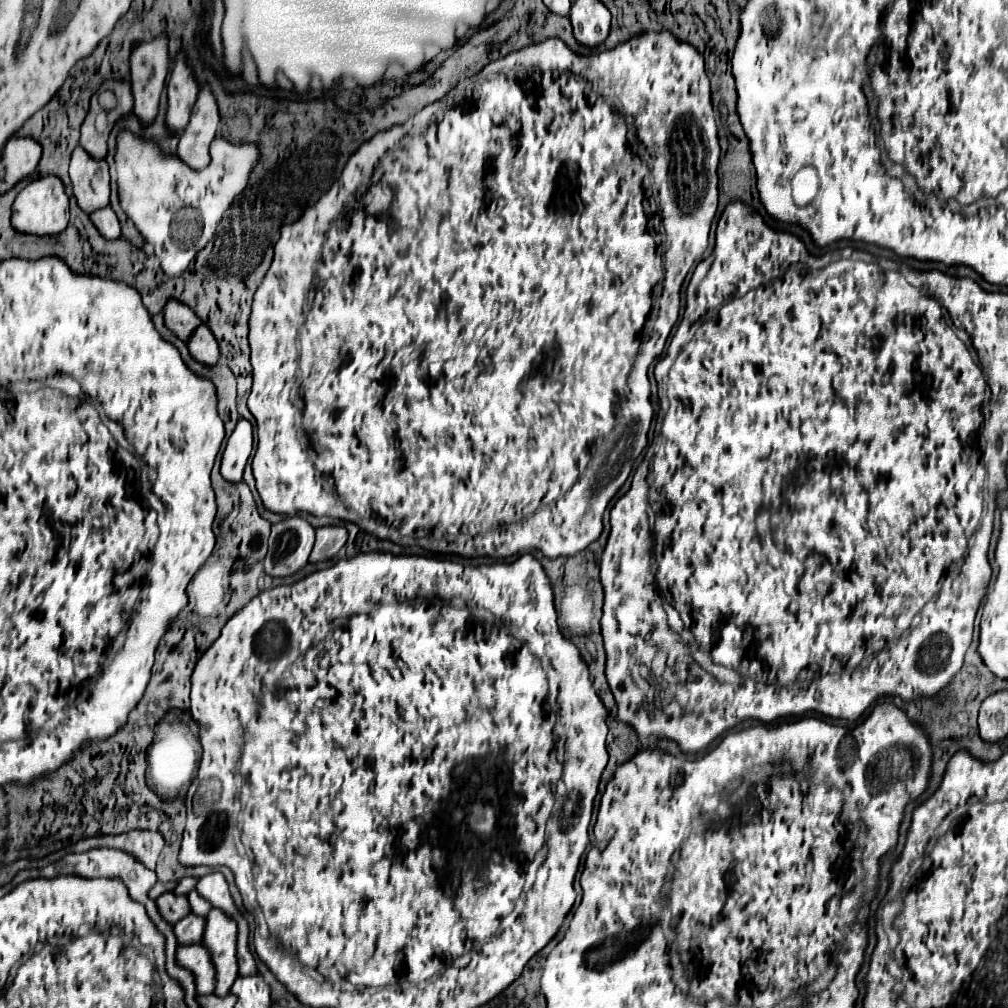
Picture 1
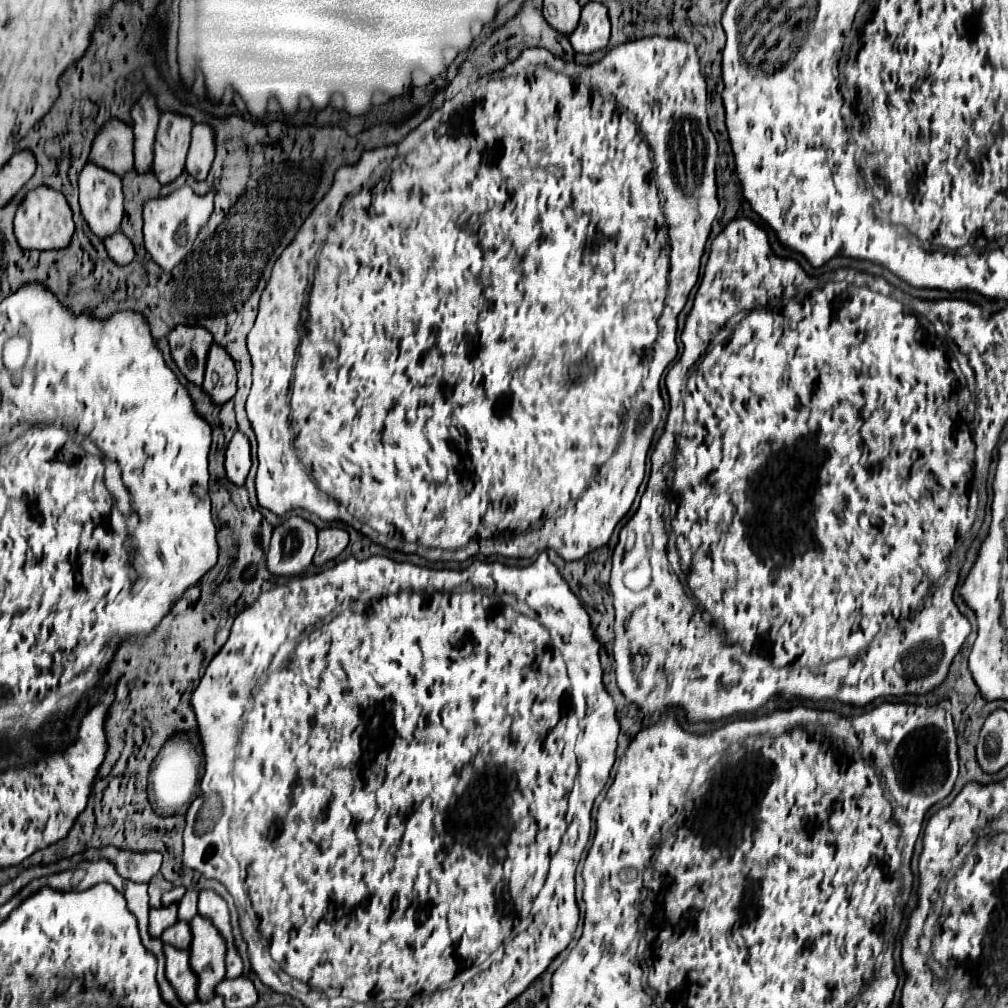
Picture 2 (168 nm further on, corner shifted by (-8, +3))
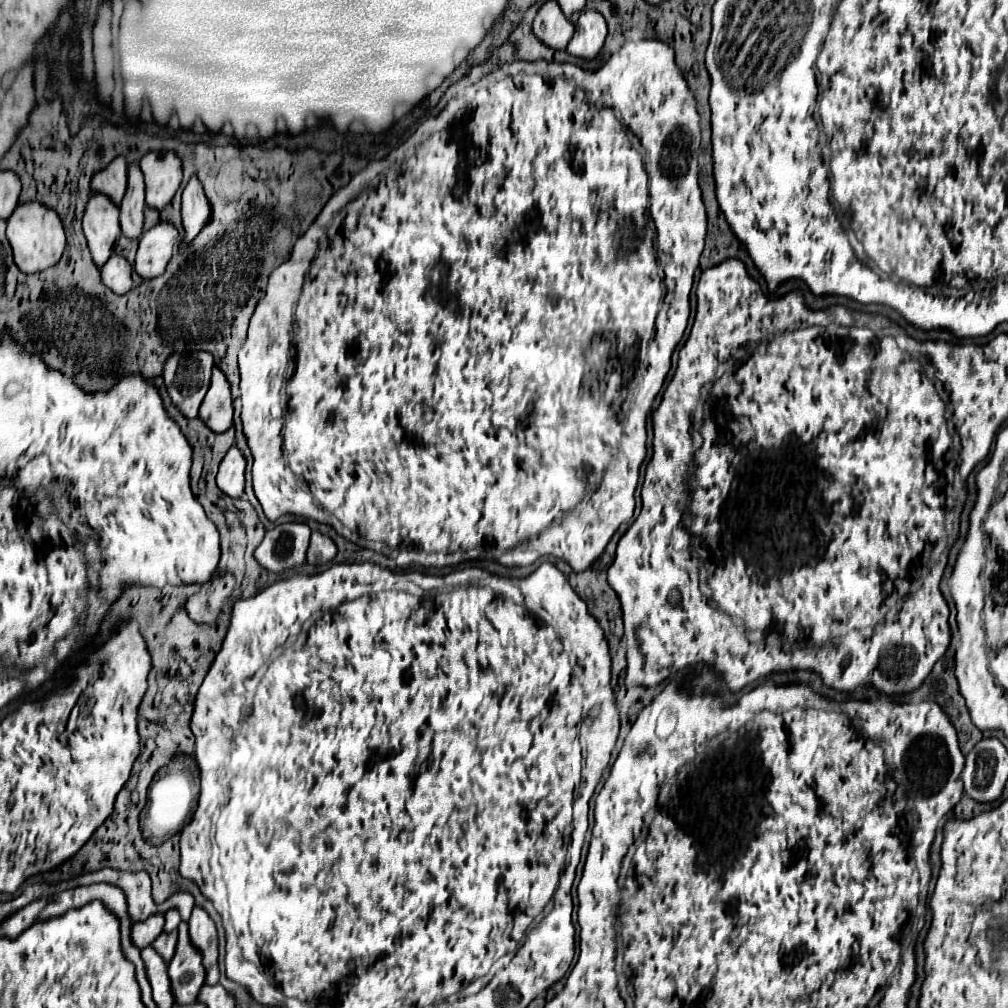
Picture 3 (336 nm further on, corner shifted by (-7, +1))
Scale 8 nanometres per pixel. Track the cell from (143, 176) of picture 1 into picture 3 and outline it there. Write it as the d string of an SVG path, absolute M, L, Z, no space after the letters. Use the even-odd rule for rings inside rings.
M158 221L152 229L148 229L136 253L136 271L144 279L152 279L164 273L168 261L172 259L172 251L180 241L178 229L170 221Z

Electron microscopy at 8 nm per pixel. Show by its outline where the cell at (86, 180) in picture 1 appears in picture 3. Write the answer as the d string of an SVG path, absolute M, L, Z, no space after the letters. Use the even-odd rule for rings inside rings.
M92 191L86 203L82 225L92 259L100 267L114 253L114 245L120 237L120 207L114 205L108 195Z

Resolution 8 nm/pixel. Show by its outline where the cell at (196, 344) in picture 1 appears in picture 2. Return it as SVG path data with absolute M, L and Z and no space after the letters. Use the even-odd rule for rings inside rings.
M211 345L207 367L205 367L203 389L211 397L211 401L215 401L215 405L225 405L235 395L237 389L235 361L219 345Z

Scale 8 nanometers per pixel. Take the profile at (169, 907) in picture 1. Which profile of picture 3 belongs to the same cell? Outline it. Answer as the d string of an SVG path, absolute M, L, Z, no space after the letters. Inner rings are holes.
M156 913L144 921L134 923L134 945L144 949L152 945L152 941L164 931L164 913Z

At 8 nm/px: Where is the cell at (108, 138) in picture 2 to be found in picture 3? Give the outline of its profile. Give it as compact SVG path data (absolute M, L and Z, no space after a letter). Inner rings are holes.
M122 155L114 157L108 167L94 173L90 185L98 193L106 193L114 203L120 203L126 193L126 159Z

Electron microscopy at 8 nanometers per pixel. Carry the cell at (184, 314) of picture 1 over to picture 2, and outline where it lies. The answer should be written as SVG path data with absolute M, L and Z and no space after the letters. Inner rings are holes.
M177 325L167 339L169 339L169 347L171 347L171 359L177 365L177 369L181 371L181 375L189 383L201 385L207 353L213 343L211 333L207 329L199 329L199 327Z

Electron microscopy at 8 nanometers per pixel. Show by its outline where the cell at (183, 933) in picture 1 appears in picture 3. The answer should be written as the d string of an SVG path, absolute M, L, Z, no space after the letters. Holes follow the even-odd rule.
M172 931L172 933L162 933L162 935L152 943L152 947L154 947L154 949L166 959L166 963L168 963L168 959L174 957L176 941L178 941L178 933L176 933L176 931Z

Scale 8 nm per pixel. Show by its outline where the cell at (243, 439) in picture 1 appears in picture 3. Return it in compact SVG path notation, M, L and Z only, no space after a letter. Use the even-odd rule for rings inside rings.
M232 445L220 463L220 471L216 475L218 487L230 497L242 497L244 469L246 469L246 459L244 459L242 451L236 445Z

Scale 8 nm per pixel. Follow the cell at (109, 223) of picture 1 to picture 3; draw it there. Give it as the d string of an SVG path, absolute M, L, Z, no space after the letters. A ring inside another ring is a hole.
M114 253L102 267L100 267L100 273L102 273L102 283L106 287L110 287L114 293L126 293L134 287L132 283L132 267L128 263L126 257Z

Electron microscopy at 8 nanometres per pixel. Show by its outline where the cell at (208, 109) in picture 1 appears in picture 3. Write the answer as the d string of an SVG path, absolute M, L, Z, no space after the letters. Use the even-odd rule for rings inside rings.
M194 173L182 193L182 223L186 229L184 241L194 239L198 231L204 227L204 223L208 221L208 217L210 217L210 205L204 195L202 183Z

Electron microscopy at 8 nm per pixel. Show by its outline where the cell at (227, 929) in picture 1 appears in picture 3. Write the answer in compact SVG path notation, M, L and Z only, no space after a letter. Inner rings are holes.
M188 923L178 927L176 955L168 965L170 979L174 983L174 995L178 1005L190 1005L198 999L198 991L206 983L206 969L202 967L202 953L196 951L188 937Z

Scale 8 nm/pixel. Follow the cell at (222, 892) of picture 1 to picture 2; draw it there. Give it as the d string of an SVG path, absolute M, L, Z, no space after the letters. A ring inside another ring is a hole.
M199 891L197 913L201 917L207 917L211 923L215 923L215 929L227 941L227 951L231 951L235 945L233 945L233 935L231 935L231 925L229 925L227 903L213 891Z

